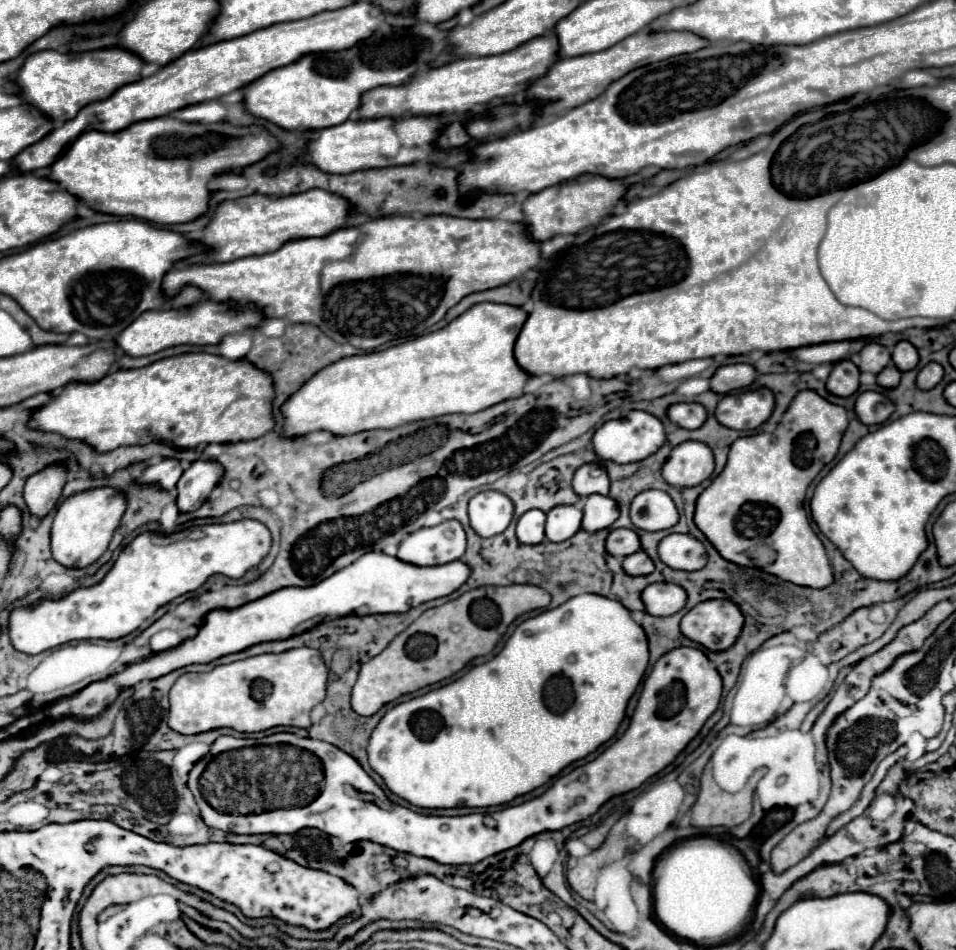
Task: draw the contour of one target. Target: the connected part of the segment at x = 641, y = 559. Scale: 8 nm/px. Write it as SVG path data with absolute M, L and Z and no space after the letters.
M637 551L637 555L625 557L621 567L627 575L649 575L655 569L653 561L649 559L649 555L645 555L645 551Z

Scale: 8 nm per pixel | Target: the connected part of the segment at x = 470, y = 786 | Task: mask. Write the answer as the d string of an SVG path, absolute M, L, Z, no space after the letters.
M577 595L573 599L569 599L567 603L559 605L557 609L549 609L533 619L523 621L513 635L509 637L509 641L505 643L503 651L499 655L495 655L491 661L473 667L471 671L467 671L461 679L433 689L421 697L413 697L409 701L403 701L399 705L395 705L393 709L389 709L383 719L379 721L379 725L373 729L371 739L369 739L369 765L375 773L381 775L381 779L385 781L387 789L395 795L399 795L401 799L409 801L415 807L425 809L447 809L456 807L493 807L493 805L503 805L513 801L519 795L525 795L541 785L545 785L551 777L555 777L561 769L565 769L567 765L571 765L573 761L579 761L583 757L587 757L589 753L593 753L597 747L601 747L603 743L607 743L615 733L619 723L625 717L625 707L631 699L631 695L635 693L637 685L641 683L645 669L647 669L647 659L649 659L649 649L647 649L647 635L643 631L641 625L637 625L631 619L631 613L613 599L607 599L603 595Z

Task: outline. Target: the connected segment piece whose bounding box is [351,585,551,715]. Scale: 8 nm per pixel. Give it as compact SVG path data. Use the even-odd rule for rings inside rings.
M535 585L483 587L465 591L455 601L425 611L415 619L385 651L361 665L359 679L353 685L351 707L359 715L373 715L385 703L413 693L427 685L439 683L461 671L471 659L493 651L507 627L521 615L543 609L551 603L551 595ZM485 597L485 603L481 599Z

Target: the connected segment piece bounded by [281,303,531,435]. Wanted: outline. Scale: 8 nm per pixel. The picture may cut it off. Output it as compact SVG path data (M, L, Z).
M479 303L435 333L427 333L377 353L339 359L337 363L325 367L325 371L313 375L313 379L309 379L309 383L305 383L281 407L285 415L285 435L307 435L313 431L351 435L369 429L389 429L447 413L477 413L501 401L523 397L523 387L531 375L517 365L513 347L527 317L529 313L515 305Z

